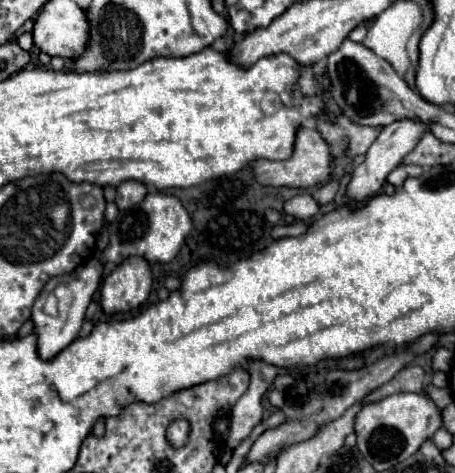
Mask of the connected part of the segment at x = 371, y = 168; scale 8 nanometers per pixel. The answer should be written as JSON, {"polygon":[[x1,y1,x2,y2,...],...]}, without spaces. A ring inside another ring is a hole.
{"polygon":[[400,120,400,122,394,122,394,124,390,124,390,126,384,126,384,128,380,130,378,138,374,140,374,144,368,148,368,152,366,152,366,162,362,162,360,166,354,168,352,178,350,178,350,182,348,182,348,186,346,186,346,196,348,196,350,200,358,202,358,204,362,204,362,202,366,202,368,198,376,196,376,194,382,190,382,186,384,186,384,182,386,182,386,176,402,162,402,158,404,158,406,154,410,154,410,152,416,148,416,144,418,144,422,132,426,132,426,130,428,130,426,124,422,124,422,122,412,122,412,120]]}

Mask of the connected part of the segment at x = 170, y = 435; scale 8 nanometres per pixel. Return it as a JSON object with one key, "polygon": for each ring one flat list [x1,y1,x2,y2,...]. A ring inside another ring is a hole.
{"polygon":[[174,420,174,424,168,426,166,430,166,438,170,444,174,444,174,448,182,448,182,444,186,444,190,434,190,424,188,420]]}

